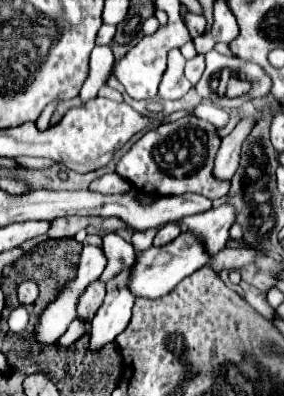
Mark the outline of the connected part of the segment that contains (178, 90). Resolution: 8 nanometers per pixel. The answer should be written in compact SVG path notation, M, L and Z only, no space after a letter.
M173 49L169 53L167 71L165 71L163 81L159 85L161 99L181 99L191 89L191 83L183 75L183 67L185 67L185 59L183 59L181 51Z

